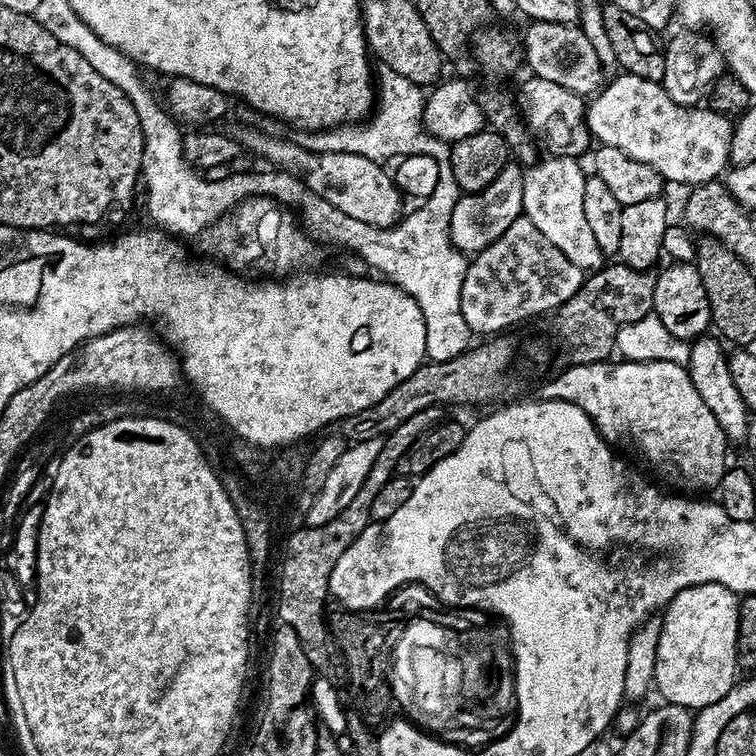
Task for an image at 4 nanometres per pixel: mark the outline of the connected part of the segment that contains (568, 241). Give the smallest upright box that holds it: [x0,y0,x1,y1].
[523,156,606,270]

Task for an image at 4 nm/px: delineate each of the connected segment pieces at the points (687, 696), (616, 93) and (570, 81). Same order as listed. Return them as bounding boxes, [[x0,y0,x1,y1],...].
[[653,583,740,710],[586,74,734,186],[524,20,604,96]]

